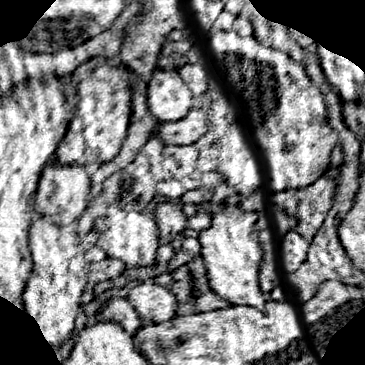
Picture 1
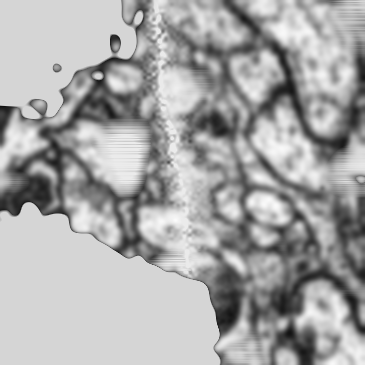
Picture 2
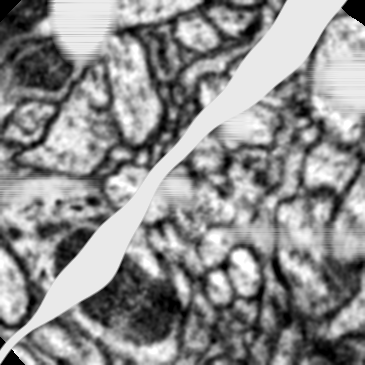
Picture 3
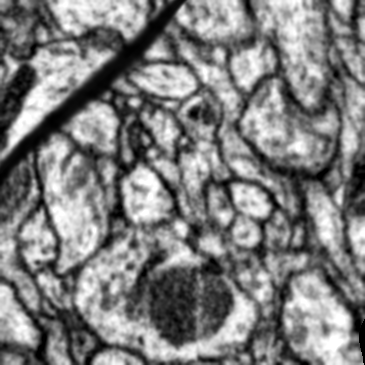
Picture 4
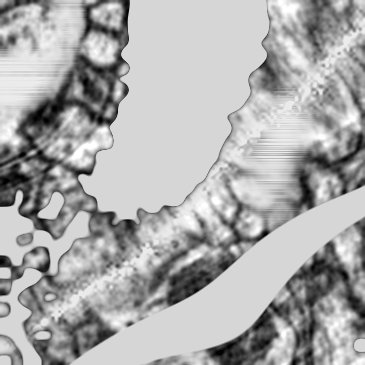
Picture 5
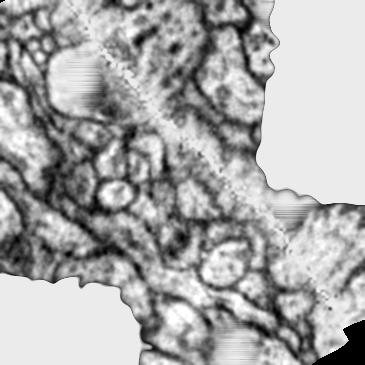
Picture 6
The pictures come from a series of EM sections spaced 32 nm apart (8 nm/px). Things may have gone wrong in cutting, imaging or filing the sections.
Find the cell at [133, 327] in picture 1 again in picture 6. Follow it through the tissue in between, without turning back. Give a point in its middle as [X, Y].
[290, 309]

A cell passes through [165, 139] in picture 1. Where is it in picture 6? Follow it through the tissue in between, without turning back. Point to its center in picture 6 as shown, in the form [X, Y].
[138, 169]

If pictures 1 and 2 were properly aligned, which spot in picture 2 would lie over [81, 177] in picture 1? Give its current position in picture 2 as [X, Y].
[256, 101]

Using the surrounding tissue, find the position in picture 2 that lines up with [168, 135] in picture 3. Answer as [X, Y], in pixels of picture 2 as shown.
[150, 166]

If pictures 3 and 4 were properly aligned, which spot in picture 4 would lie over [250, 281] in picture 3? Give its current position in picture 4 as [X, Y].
[263, 202]

